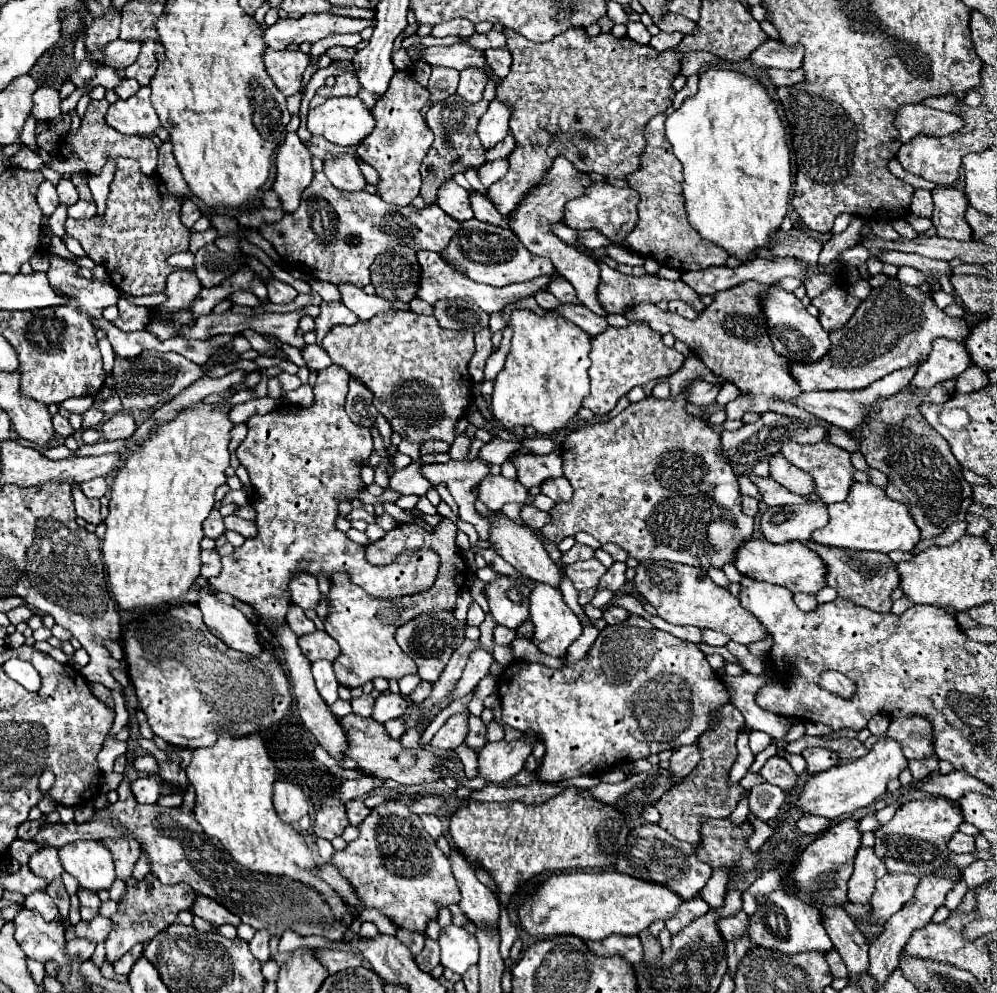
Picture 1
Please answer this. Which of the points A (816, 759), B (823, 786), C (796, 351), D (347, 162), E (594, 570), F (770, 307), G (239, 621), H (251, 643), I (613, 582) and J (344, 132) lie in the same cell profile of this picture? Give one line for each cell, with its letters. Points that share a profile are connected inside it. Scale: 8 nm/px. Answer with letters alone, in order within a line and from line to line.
A
B
C F
D
E
G H
I
J

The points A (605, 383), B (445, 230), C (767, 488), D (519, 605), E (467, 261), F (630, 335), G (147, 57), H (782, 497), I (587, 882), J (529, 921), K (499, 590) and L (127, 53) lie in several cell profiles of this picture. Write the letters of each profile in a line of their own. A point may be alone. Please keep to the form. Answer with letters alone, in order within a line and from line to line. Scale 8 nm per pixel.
A F
B
C H
D K
E
G
I J
L

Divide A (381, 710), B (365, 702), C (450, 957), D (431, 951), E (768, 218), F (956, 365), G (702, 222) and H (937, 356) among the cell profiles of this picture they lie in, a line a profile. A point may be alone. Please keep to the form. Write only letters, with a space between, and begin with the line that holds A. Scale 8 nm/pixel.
A
B
C
D
E G
F H

